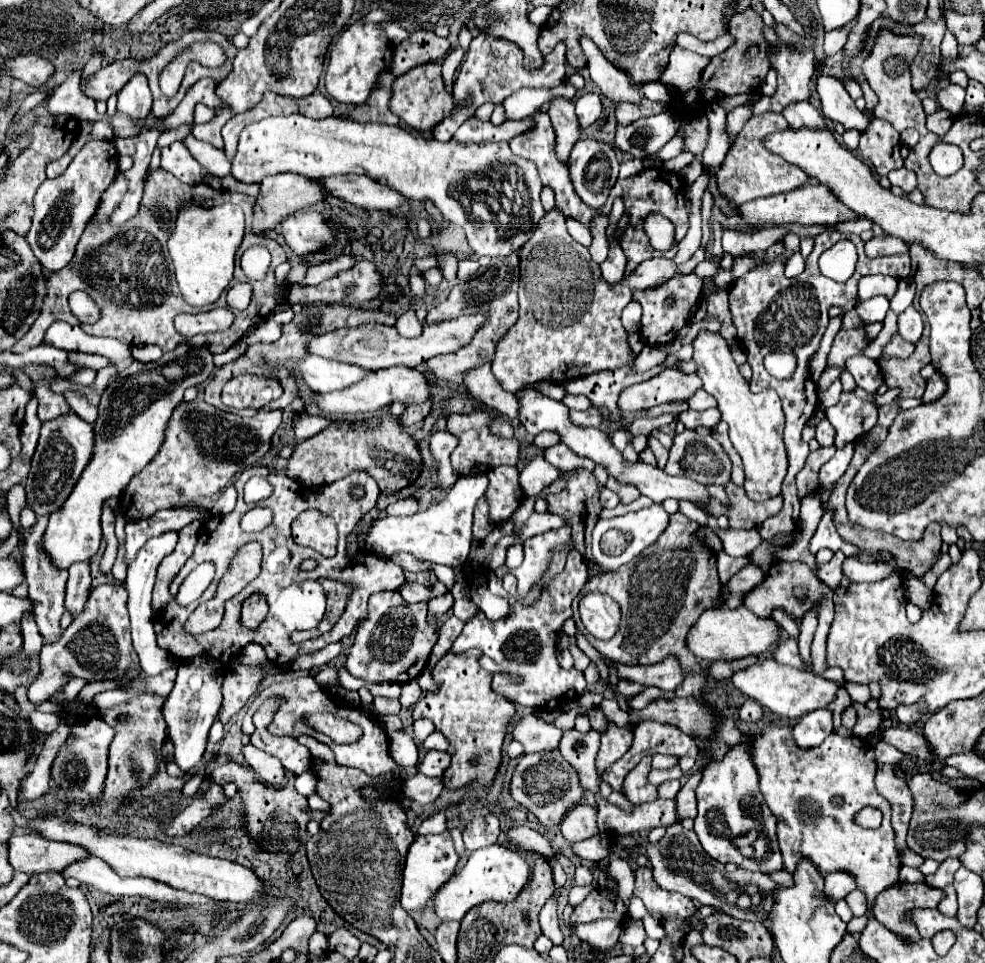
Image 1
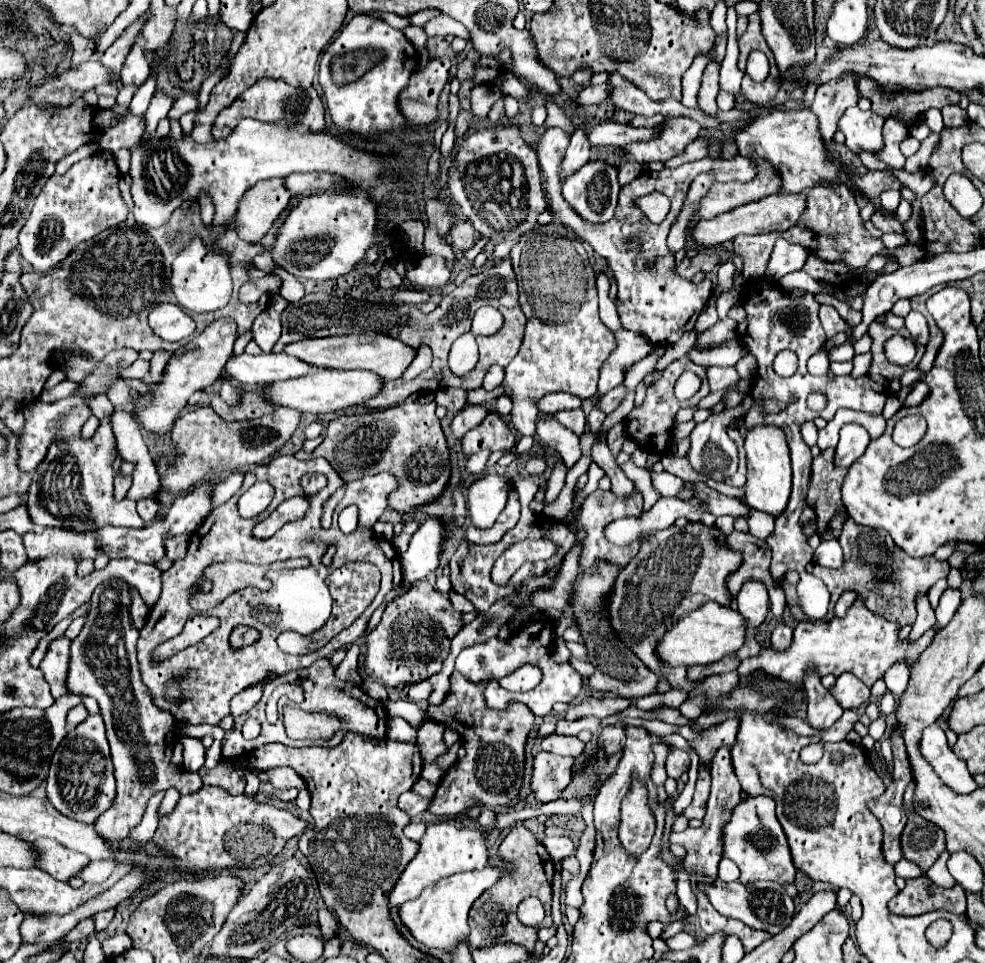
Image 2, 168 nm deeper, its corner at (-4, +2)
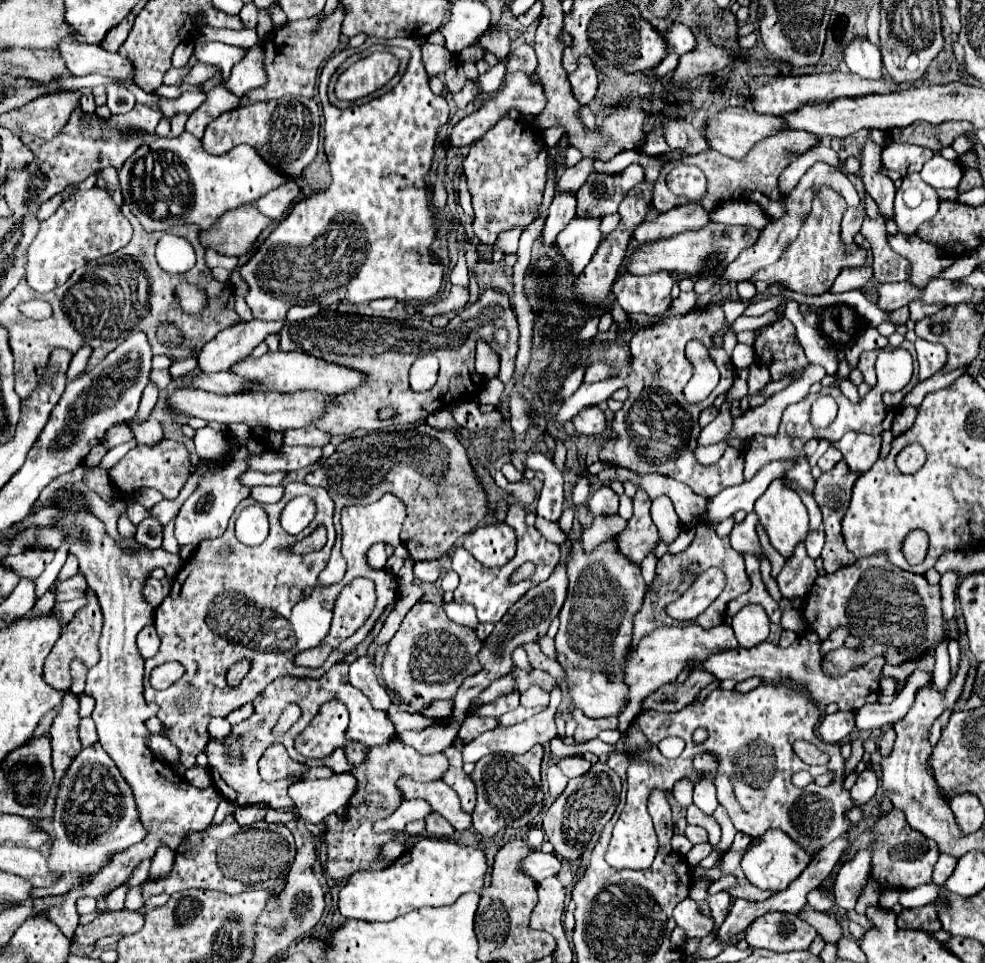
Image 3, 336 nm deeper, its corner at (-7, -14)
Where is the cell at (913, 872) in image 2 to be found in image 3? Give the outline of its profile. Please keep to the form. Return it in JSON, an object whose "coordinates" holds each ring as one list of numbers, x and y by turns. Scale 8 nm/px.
{"coordinates":[[887,888,887,890,884,890,881,895,881,907,892,909,898,903,899,894,901,894,899,888]]}

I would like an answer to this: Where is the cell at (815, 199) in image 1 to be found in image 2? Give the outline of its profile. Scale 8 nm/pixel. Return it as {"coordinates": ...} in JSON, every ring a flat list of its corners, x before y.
{"coordinates":[[772,194,762,200,742,204,738,208,732,208,728,212,718,214,712,220,698,220,690,226,690,238,704,248,722,246,724,242,734,240,738,234,766,234,766,232,784,232,786,228,794,226,806,208,806,196,804,194]]}

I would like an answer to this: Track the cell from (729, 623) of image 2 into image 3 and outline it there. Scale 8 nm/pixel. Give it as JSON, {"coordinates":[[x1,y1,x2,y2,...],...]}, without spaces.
{"coordinates":[[687,624,687,626,671,626,671,628,657,628,649,636,641,638,641,644,637,650,631,650,629,654,629,664,625,666,625,682,629,684,629,708,621,712,619,716,619,730,625,732,633,720,641,712,643,700,653,694,657,688,677,680,677,676,691,664,693,668,699,668,707,662,709,656,731,650,735,648,735,634,729,624,713,626,713,628,703,628,699,624]]}

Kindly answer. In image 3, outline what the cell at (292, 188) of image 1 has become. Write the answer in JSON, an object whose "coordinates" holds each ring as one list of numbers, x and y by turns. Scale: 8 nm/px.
{"coordinates":[[255,204,239,206,217,222,213,230,201,234,201,244,223,256,243,256,257,242,259,234,275,220,261,214]]}

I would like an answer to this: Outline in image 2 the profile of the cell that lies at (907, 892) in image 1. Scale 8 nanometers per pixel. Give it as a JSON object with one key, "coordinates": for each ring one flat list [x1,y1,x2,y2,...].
{"coordinates":[[920,876,914,880,906,880,904,890,900,890,890,900,892,914,916,916,934,910,948,910,952,914,966,912,966,894,960,884,954,888,936,886,928,876]]}

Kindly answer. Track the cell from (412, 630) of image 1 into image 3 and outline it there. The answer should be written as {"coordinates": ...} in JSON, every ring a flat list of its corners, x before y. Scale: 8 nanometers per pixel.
{"coordinates":[[419,600,403,618,401,628,387,644,387,652,381,664,381,674,391,696,413,712,421,712,433,700,451,698,461,686,465,676,471,676,481,668,477,664,477,652,481,640,475,630,455,624,447,618,445,610,433,602]]}

